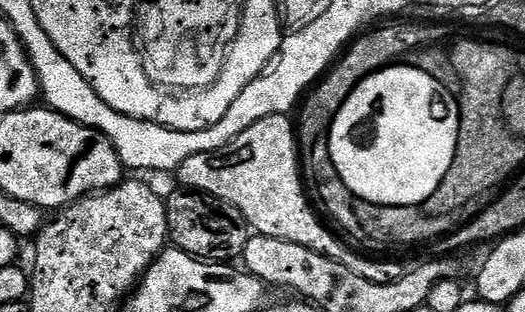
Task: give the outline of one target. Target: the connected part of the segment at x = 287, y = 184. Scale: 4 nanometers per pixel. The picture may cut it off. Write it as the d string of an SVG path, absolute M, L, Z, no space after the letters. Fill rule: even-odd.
M287 114L266 116L266 120L258 120L258 124L250 124L246 132L242 132L230 144L218 148L214 152L198 152L198 156L190 156L190 160L182 160L182 164L174 171L179 185L186 190L195 190L198 194L209 194L218 200L226 200L226 204L234 204L242 212L249 227L255 233L274 236L278 240L290 240L290 244L302 244L302 248L310 248L310 252L318 252L330 260L338 260L350 272L358 272L358 276L366 276L366 280L374 280L374 284L386 284L398 280L406 273L405 267L398 263L379 262L376 258L367 258L364 254L355 254L348 246L343 246L322 223L316 219L308 198L304 195L302 178L302 162L298 157L298 139L293 119Z

